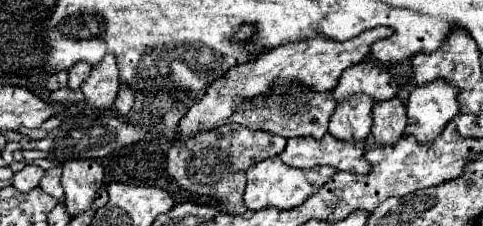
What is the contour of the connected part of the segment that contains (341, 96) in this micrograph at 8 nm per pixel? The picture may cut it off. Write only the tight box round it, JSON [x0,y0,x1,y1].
[334,63,396,103]

